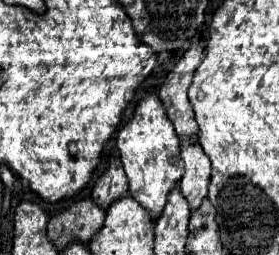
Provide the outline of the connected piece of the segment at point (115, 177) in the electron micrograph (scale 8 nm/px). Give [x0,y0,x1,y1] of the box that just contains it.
[92,155,128,209]

